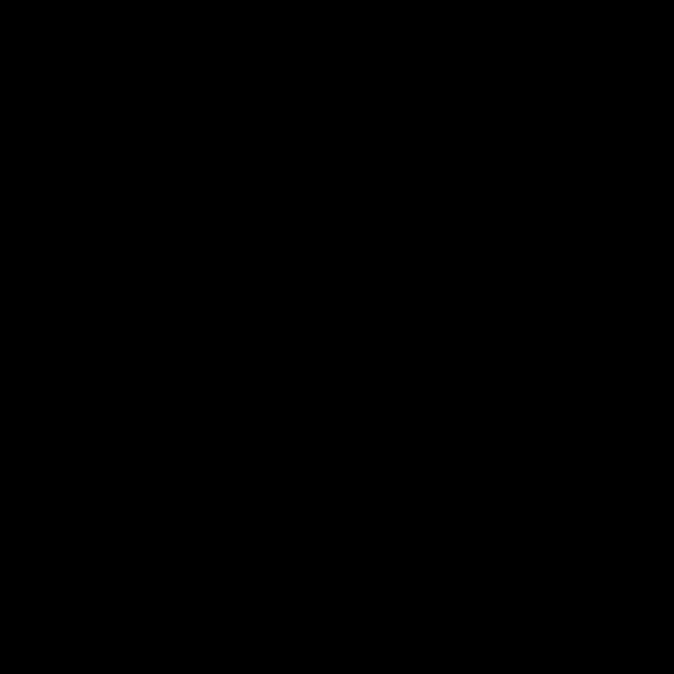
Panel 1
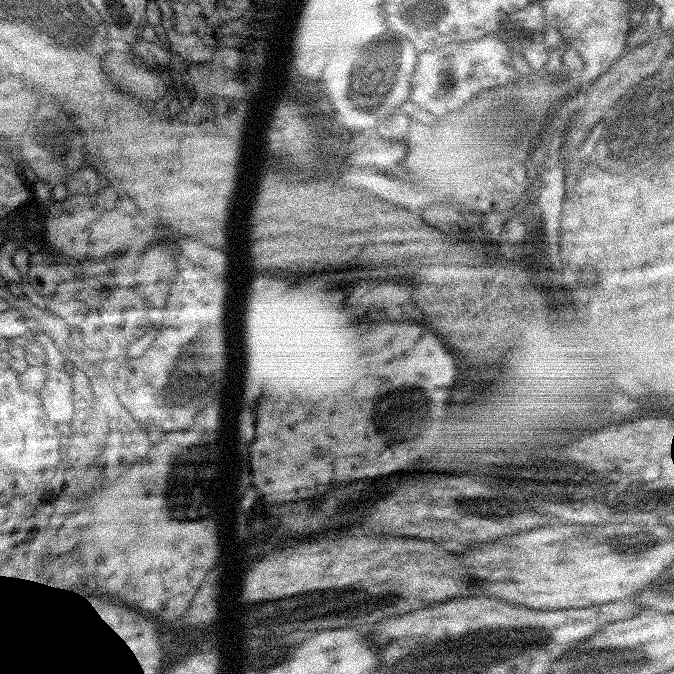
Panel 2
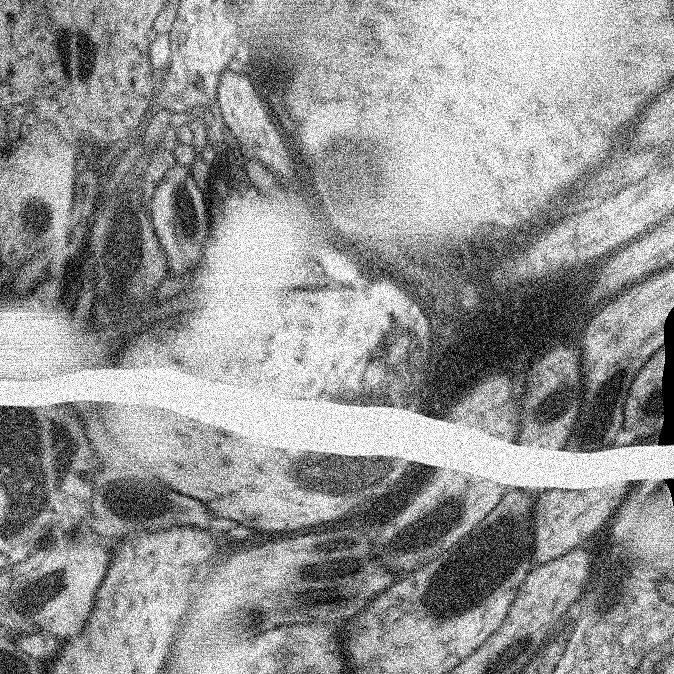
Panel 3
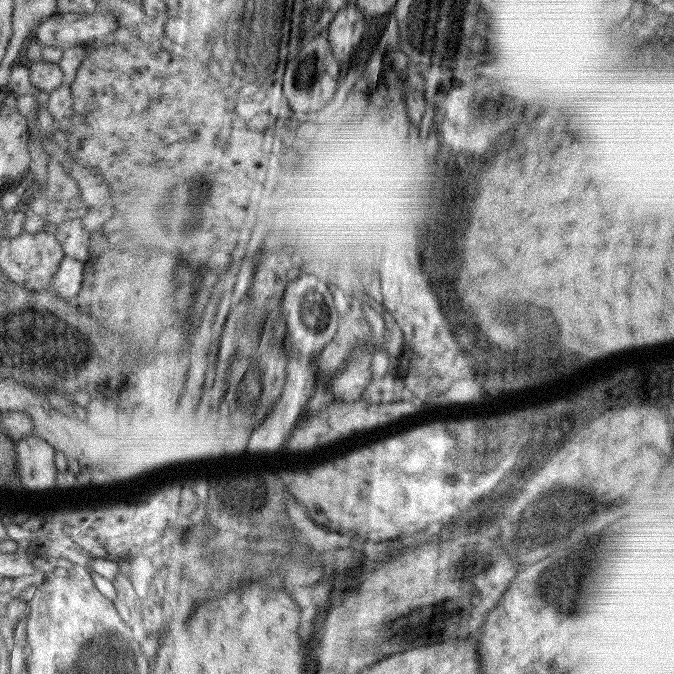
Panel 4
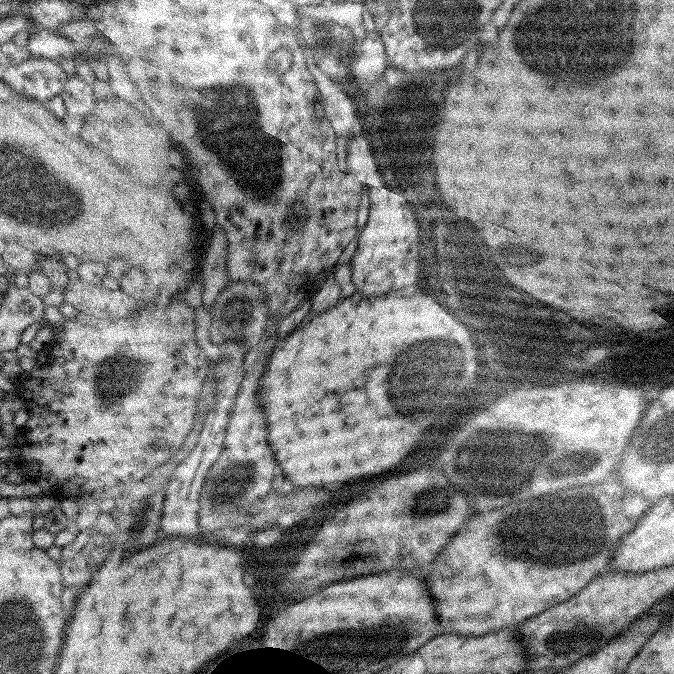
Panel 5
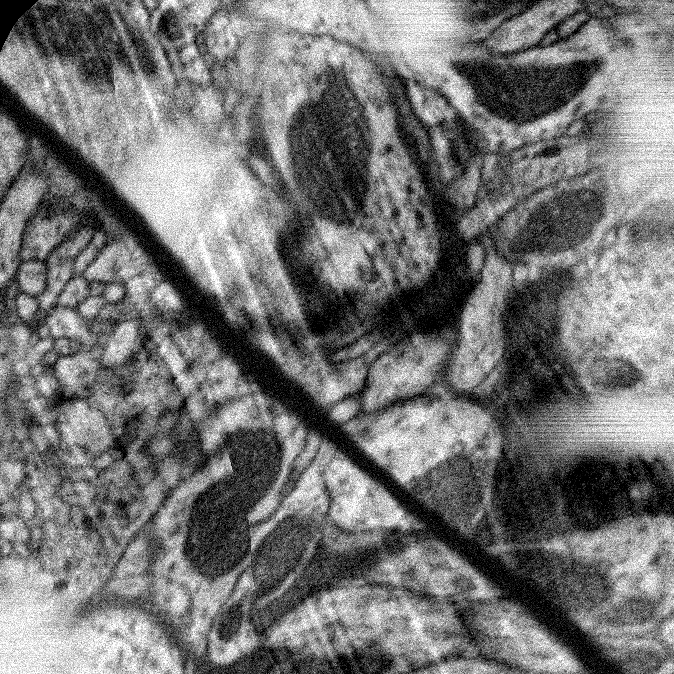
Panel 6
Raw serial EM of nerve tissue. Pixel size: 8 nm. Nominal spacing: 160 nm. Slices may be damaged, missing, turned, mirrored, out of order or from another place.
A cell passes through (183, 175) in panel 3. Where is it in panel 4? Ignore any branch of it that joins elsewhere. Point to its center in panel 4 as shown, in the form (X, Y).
(310, 313)

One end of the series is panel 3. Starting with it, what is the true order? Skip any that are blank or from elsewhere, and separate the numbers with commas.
3, 4, 5, 6, 2

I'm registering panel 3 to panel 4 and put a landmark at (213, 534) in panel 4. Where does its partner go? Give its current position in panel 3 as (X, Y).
(110, 540)

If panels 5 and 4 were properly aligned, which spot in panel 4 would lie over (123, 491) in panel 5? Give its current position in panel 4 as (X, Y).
(167, 554)

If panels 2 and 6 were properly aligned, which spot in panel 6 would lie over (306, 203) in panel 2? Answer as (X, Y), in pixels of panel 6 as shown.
(391, 288)

